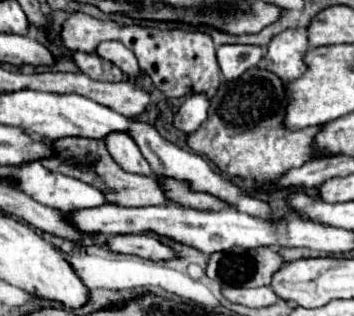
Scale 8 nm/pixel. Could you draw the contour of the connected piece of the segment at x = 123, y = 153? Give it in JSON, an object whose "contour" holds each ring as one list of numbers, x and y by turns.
{"contour":[[111,133,111,137,107,137,105,145,107,145,107,151,111,153,111,157,115,159,115,163,123,171,135,173,135,175,151,175,149,163,139,153,135,141,131,141,131,137,127,137,127,133]]}

